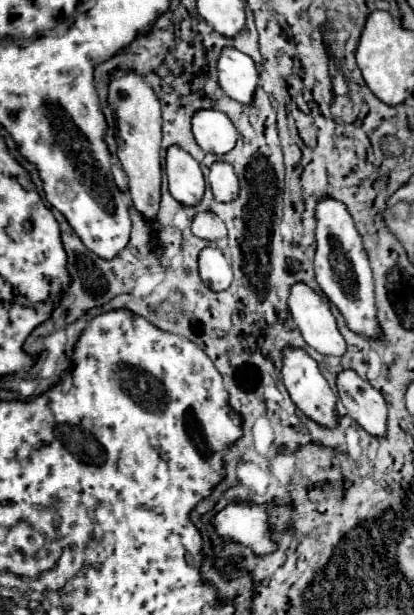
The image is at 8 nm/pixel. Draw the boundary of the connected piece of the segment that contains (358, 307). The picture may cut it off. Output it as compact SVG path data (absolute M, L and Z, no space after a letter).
M320 197L316 203L316 281L328 299L340 309L346 319L348 329L364 335L378 337L376 305L374 305L374 283L368 253L362 245L362 237L354 225L352 215L348 213L342 201L332 197Z

